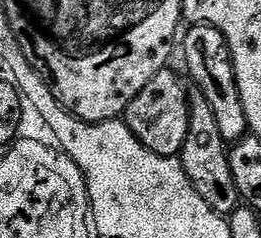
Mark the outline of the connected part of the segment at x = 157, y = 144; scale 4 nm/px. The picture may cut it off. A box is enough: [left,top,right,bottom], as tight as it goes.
[125,67,189,157]

